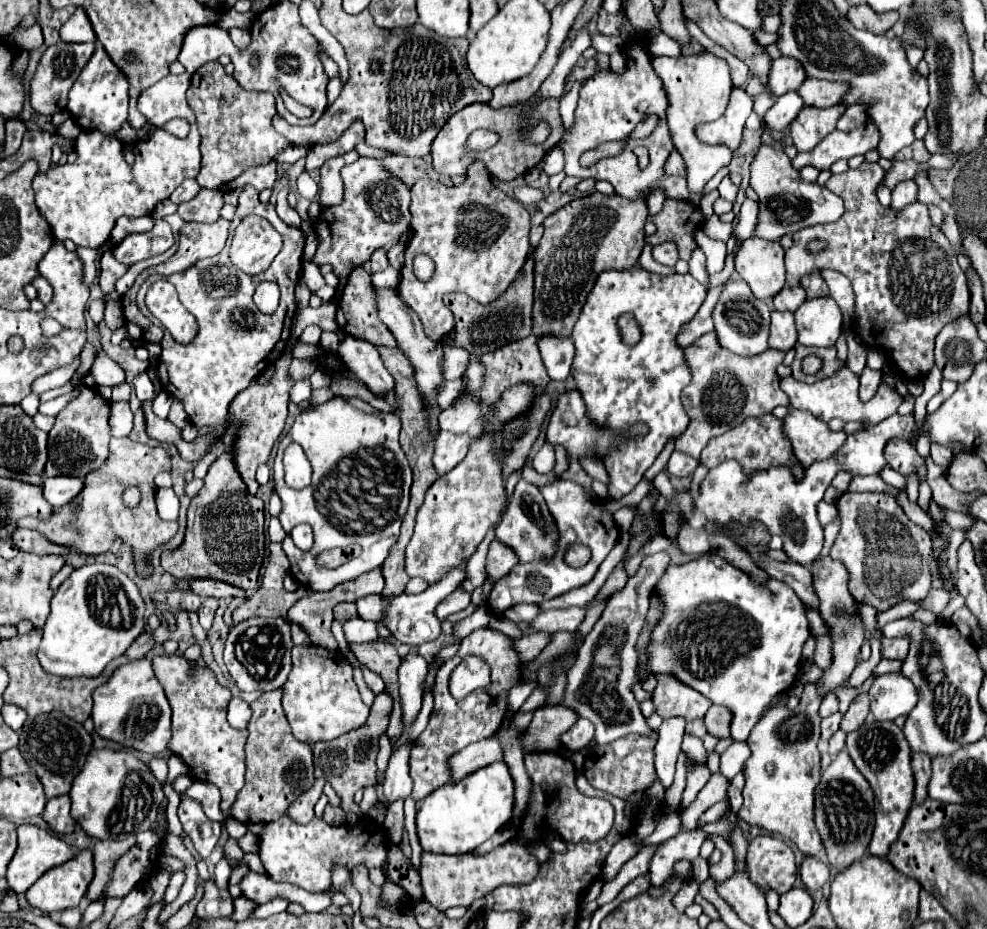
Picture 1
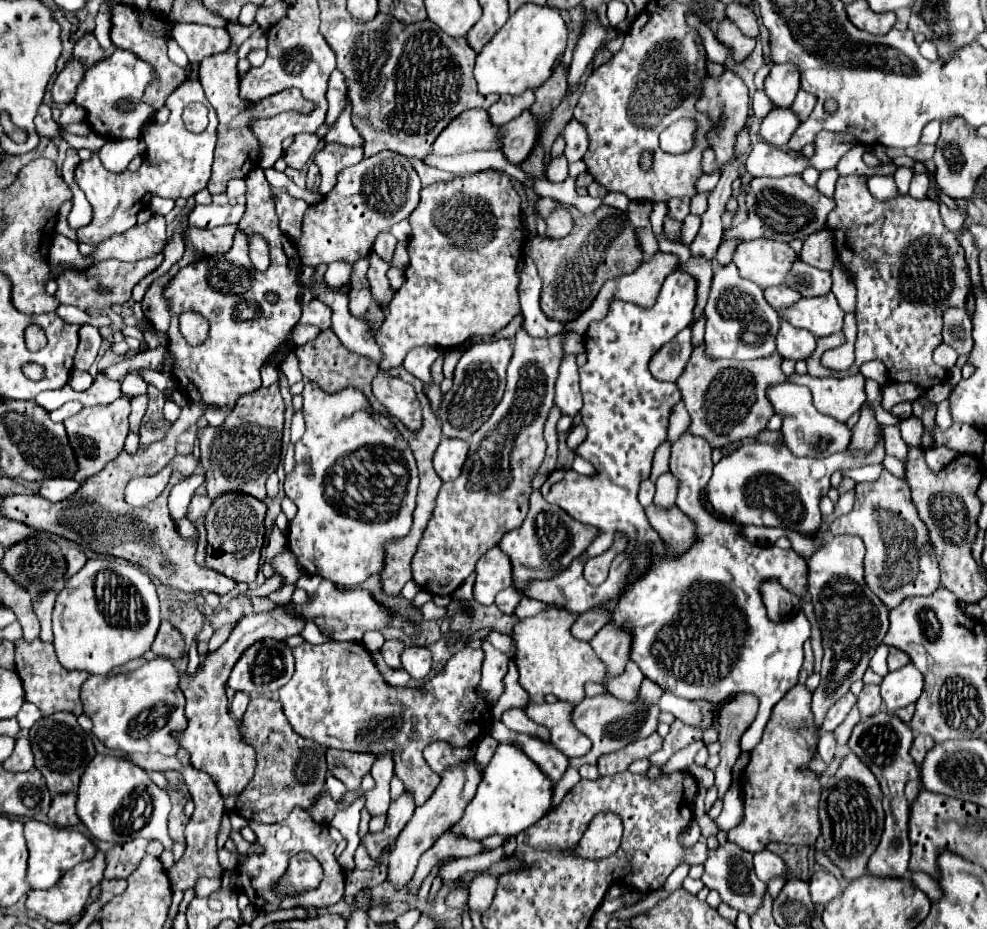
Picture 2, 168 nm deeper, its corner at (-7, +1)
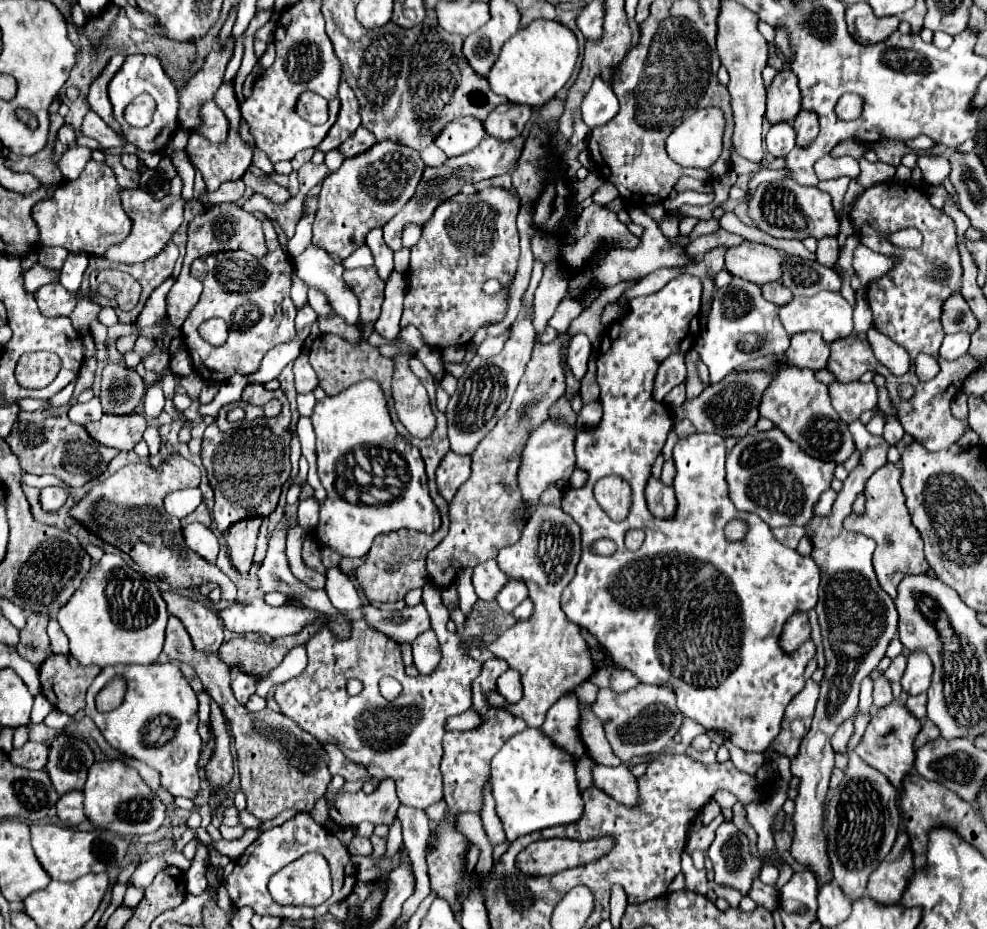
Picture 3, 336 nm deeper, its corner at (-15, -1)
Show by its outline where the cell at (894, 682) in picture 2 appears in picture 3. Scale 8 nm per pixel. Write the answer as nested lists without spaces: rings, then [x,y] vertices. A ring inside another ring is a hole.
[[[912,651],[906,653],[908,665],[902,677],[902,689],[908,695],[920,695],[926,693],[930,687],[930,677],[932,677],[932,661],[924,651]]]

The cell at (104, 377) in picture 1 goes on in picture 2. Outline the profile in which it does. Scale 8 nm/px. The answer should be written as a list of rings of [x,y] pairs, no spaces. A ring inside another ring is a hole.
[[[130,373],[126,379],[122,379],[122,391],[124,391],[124,395],[142,395],[142,393],[146,393],[146,389],[148,389],[146,381],[140,379],[134,373]]]

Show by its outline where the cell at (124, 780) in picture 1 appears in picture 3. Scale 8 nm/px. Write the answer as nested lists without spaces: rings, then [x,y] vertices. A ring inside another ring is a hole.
[[[116,759],[98,761],[88,769],[84,785],[84,813],[96,829],[108,829],[118,835],[144,835],[156,831],[166,815],[160,797],[142,781],[136,769],[126,767]]]

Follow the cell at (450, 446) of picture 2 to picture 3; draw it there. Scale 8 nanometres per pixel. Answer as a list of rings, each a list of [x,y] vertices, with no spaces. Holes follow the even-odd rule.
[[[448,453],[440,467],[436,469],[436,485],[438,493],[450,503],[452,497],[456,495],[458,487],[470,477],[470,457],[468,455],[456,455]]]

